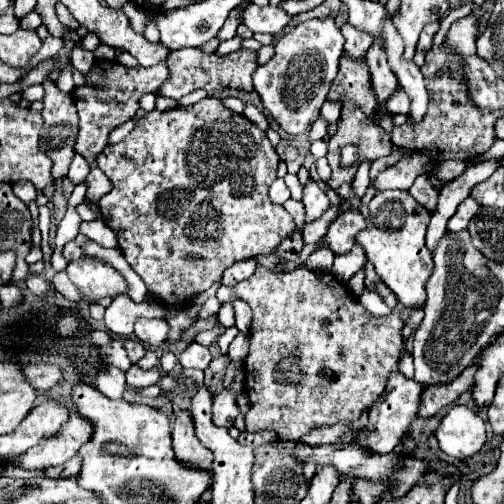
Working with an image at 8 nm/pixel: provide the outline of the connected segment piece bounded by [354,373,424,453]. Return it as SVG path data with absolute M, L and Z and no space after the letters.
M392 373L392 377L388 379L384 395L380 397L380 401L370 411L368 423L364 425L362 435L358 435L354 439L354 445L360 445L362 449L368 449L372 453L392 453L400 445L402 435L410 429L412 419L418 413L422 389L424 389L424 385L420 385L412 379L406 379L402 373Z

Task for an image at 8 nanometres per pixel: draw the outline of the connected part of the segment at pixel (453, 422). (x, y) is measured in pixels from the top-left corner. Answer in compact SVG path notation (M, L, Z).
M454 405L442 419L436 439L446 455L458 461L468 461L484 449L488 435L484 421L476 411L470 411L464 405Z

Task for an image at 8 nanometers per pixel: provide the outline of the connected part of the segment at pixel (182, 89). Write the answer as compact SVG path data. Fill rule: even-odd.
M180 49L180 51L172 51L170 57L166 59L168 65L168 81L158 89L160 95L164 97L172 97L172 99L180 99L182 95L194 91L194 89L206 89L206 91L218 91L220 83L224 87L232 87L232 89L240 89L240 91L254 91L252 85L252 73L258 67L258 51L254 49L240 49L236 53L230 55L208 55L200 49Z

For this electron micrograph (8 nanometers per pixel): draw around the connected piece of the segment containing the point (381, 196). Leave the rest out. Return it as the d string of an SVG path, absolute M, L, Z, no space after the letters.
M380 191L370 203L370 217L356 243L364 247L380 279L396 293L404 307L422 307L426 301L424 283L432 273L432 255L424 243L430 213L408 191Z

